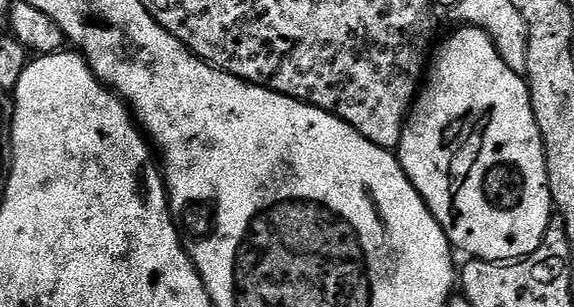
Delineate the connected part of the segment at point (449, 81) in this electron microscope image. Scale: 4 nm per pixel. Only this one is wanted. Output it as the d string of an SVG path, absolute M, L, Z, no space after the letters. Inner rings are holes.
M467 26L457 27L453 36L448 36L444 41L439 41L434 55L426 69L426 79L417 95L412 111L404 122L404 133L400 139L398 159L402 170L410 178L410 182L418 190L418 194L424 199L424 204L432 212L432 216L442 226L442 230L448 235L448 243L457 253L465 252L465 257L474 260L495 260L497 262L515 262L534 254L546 234L546 230L554 219L552 207L552 195L548 185L546 174L546 158L542 138L538 130L538 122L534 118L534 110L530 102L527 79L521 73L510 70L506 62L498 54L496 44L480 28Z

